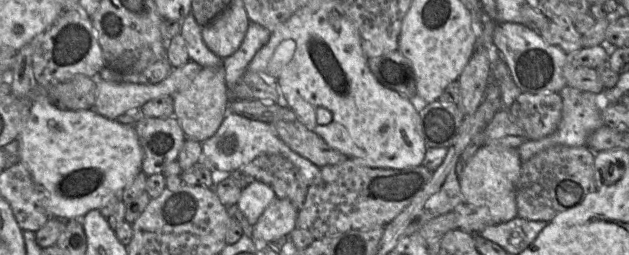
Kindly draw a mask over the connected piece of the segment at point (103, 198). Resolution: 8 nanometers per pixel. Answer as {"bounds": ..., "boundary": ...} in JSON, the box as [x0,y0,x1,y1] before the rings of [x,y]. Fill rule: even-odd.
{"bounds":[17,85,143,220],"boundary":[[[37,85],[36,88],[30,92],[30,99],[32,104],[29,116],[17,138],[19,142],[20,162],[26,166],[35,183],[46,193],[47,211],[51,218],[60,218],[62,220],[82,219],[89,211],[93,209],[99,210],[111,197],[119,196],[122,190],[136,177],[136,175],[142,172],[143,149],[133,125],[122,124],[116,119],[104,117],[94,109],[68,110],[60,108],[50,101],[41,85]]]}

